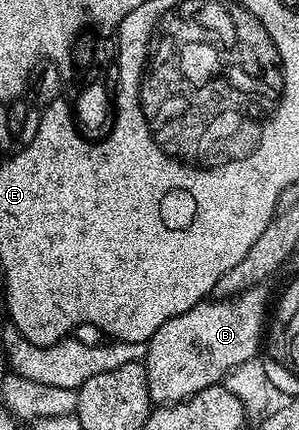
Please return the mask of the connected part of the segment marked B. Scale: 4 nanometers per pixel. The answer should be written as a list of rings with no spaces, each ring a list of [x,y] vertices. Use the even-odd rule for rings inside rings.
[[[264,287],[246,289],[227,299],[205,299],[199,305],[174,319],[166,319],[162,327],[146,342],[148,355],[142,364],[148,372],[150,399],[156,405],[166,405],[173,401],[185,401],[211,385],[221,384],[234,367],[253,360],[260,349],[260,336],[264,333],[264,312],[270,309],[270,297]]]

